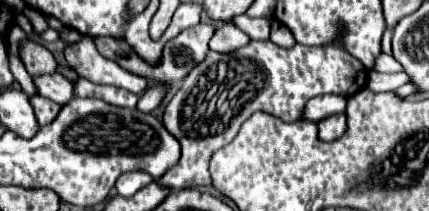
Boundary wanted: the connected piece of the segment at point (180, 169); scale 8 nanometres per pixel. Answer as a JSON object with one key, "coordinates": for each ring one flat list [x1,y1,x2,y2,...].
{"coordinates":[[250,41,246,47,240,47,234,53,208,53,202,63,198,63,188,77,184,79,178,93,166,105,164,111,164,127,178,139,182,145,182,155,158,183,168,189,186,189,210,185,208,161,220,147,228,145,240,131,242,123,256,111,264,111,268,115,276,115,282,121,298,121,308,99,324,93,350,97,366,87,368,71,358,63,358,59,350,57,348,51,342,51,342,43,326,43,326,47,304,47,294,45,292,49,278,47,270,41]]}

